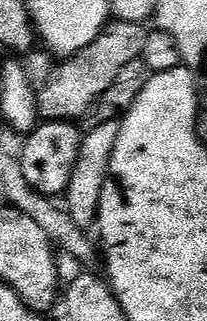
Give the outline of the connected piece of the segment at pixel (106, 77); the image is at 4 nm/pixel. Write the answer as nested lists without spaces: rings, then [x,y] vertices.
[[[112,21],[109,22],[108,26],[101,31],[100,36],[94,40],[90,45],[86,45],[86,49],[82,49],[76,55],[69,55],[52,71],[52,76],[45,81],[44,84],[39,84],[36,92],[36,113],[41,120],[44,121],[80,121],[83,120],[84,115],[90,110],[91,107],[102,97],[102,93],[106,93],[106,89],[110,89],[110,85],[114,85],[114,81],[118,77],[118,73],[122,73],[122,69],[126,69],[126,65],[130,65],[130,61],[140,58],[142,53],[142,44],[140,44],[140,35],[146,30],[145,24],[143,23],[131,23],[130,21]]]

